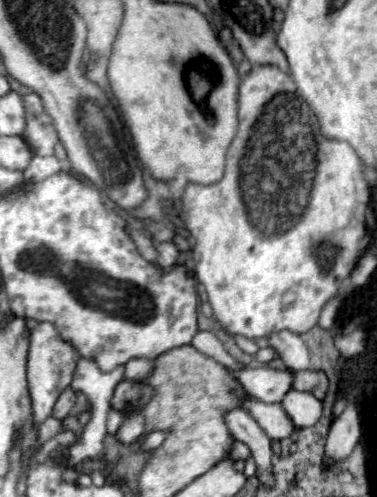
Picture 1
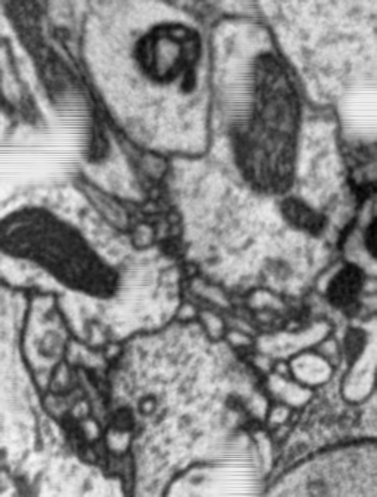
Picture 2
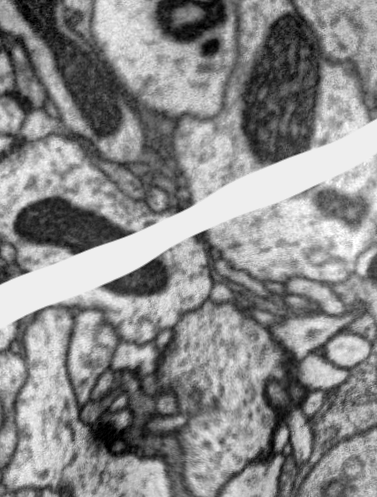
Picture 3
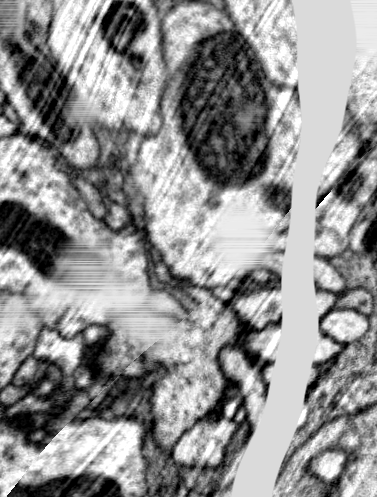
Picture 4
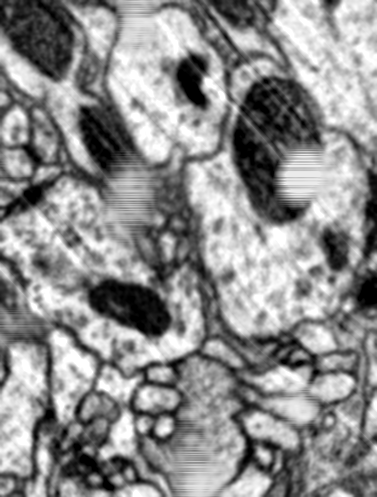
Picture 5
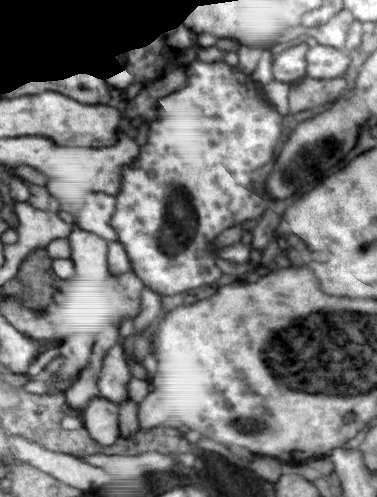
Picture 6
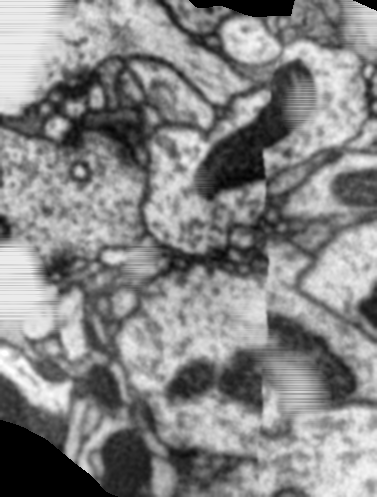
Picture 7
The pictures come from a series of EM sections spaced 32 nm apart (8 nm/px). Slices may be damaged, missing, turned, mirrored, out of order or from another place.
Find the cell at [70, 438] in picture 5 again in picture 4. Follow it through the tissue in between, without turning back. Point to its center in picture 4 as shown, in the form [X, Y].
[11, 395]

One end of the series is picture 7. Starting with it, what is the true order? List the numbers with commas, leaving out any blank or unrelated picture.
7, 2, 3, 4, 1, 5, 6

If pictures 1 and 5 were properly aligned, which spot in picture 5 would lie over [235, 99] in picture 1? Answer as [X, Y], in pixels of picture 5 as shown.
[226, 84]

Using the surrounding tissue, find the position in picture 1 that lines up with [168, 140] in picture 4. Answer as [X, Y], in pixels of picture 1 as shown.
[225, 191]

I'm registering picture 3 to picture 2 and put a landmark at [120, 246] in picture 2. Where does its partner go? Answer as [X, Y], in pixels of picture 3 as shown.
[138, 213]

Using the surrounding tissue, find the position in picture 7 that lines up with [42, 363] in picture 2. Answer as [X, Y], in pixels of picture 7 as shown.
[148, 75]

